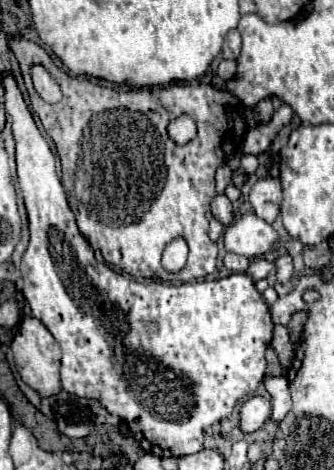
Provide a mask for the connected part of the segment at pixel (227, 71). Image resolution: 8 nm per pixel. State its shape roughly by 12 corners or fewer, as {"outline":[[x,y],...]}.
{"outline":[[223,60],[217,68],[219,78],[231,80],[237,70],[235,60]]}

